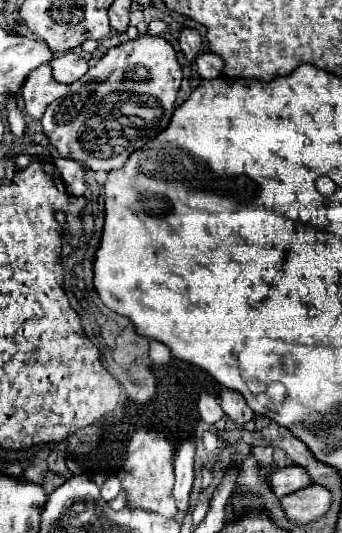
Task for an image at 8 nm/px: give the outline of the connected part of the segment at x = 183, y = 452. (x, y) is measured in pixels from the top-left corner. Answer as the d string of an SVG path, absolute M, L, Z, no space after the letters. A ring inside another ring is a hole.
M189 441L182 442L174 458L175 484L173 498L178 509L187 513L190 509L190 492L194 481L194 458L196 447Z

